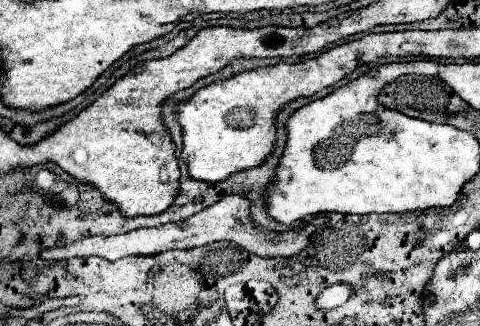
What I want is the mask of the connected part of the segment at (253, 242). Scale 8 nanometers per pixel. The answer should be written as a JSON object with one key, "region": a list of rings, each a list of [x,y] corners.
{"region":[[[224,196],[220,202],[216,202],[214,206],[194,214],[192,218],[184,220],[184,222],[174,222],[174,224],[164,224],[158,228],[138,228],[126,234],[118,234],[118,236],[90,236],[84,238],[80,242],[74,244],[66,244],[66,246],[56,246],[50,250],[42,250],[42,258],[44,260],[64,260],[64,258],[88,258],[88,256],[100,256],[104,260],[118,260],[124,256],[152,256],[152,254],[160,254],[164,250],[184,250],[184,248],[196,248],[196,246],[204,246],[204,244],[212,244],[218,240],[230,240],[236,242],[238,246],[246,248],[252,254],[258,256],[294,256],[300,254],[308,244],[310,244],[310,236],[316,230],[316,226],[304,224],[302,228],[292,228],[286,232],[272,232],[264,226],[256,226],[250,218],[250,200],[246,200],[244,196]]]}

